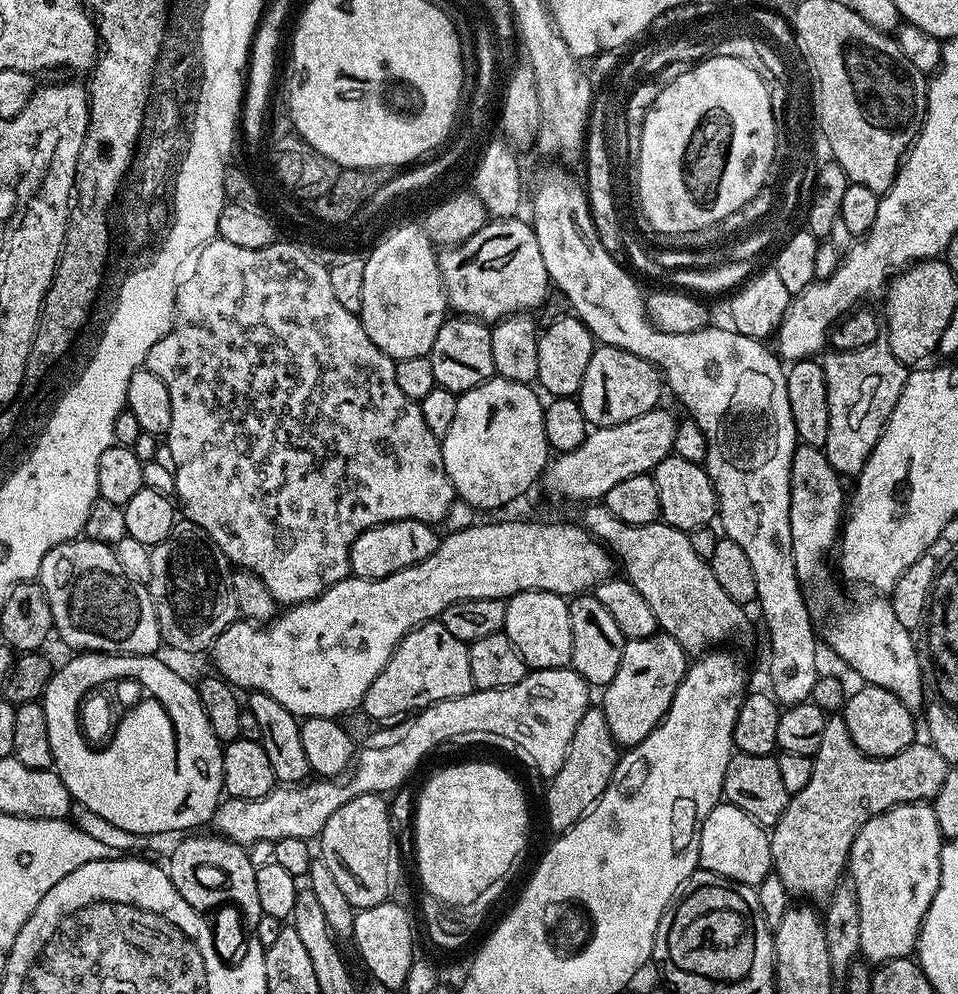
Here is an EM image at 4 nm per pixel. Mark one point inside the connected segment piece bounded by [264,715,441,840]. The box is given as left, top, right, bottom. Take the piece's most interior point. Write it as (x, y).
(301, 810)

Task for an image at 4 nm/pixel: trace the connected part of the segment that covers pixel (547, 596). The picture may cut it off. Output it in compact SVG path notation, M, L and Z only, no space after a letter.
M519 592L508 597L506 601L506 622L504 632L514 642L514 646L522 654L529 669L567 668L572 662L572 631L570 630L570 614L568 600L553 592Z

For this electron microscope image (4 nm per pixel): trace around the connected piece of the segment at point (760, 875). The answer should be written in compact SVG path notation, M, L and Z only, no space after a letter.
M721 802L700 822L700 868L724 876L729 882L758 886L772 872L772 842L769 833L738 806Z

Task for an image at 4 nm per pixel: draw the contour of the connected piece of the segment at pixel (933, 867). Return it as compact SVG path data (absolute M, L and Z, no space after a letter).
M921 802L918 804L899 804L890 810L886 810L882 814L878 814L874 818L870 818L870 822L866 822L866 826L862 826L862 830L858 830L858 834L852 839L852 849L848 855L847 875L852 875L850 881L851 887L858 898L858 918L862 926L862 938L860 939L861 957L868 960L867 963L872 966L887 964L890 960L903 960L911 957L917 951L920 943L920 927L926 918L926 914L930 910L930 902L934 902L934 894L940 889L940 849L942 847L942 837L938 830L938 818L934 818L934 810L931 803Z

